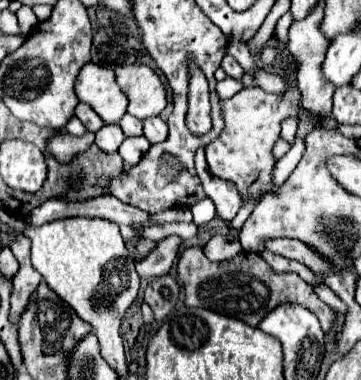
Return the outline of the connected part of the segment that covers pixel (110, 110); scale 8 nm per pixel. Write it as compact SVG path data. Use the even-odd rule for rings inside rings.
M85 64L75 82L75 92L81 102L87 102L105 124L117 124L127 112L127 96L115 82L111 68Z

